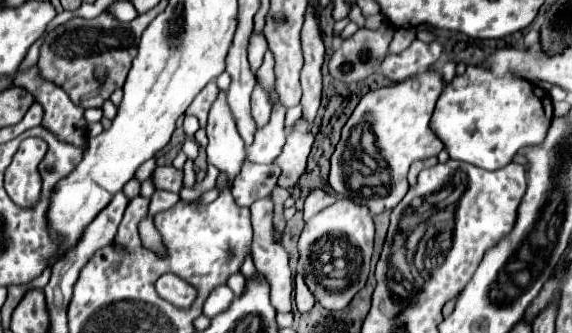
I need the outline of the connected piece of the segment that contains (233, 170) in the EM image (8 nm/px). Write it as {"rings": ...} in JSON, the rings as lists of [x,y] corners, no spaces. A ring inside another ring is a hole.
{"rings":[[[226,93],[218,95],[218,99],[212,105],[212,111],[208,115],[206,153],[208,153],[208,163],[214,165],[220,173],[224,173],[228,177],[226,189],[230,189],[234,177],[242,169],[246,151],[244,151],[244,141],[236,131],[232,113],[228,111],[228,103],[224,103],[224,95]]]}

